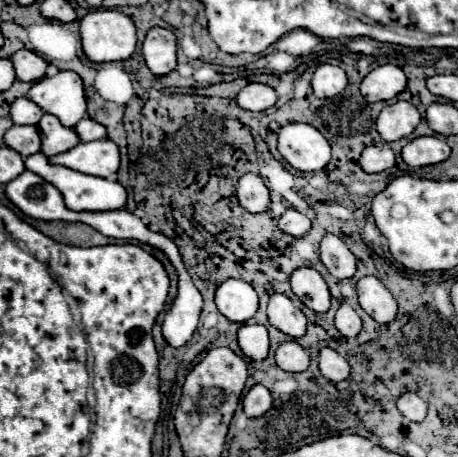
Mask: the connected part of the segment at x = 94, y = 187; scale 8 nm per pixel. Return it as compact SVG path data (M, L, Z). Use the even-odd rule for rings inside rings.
M36 152L32 156L28 156L24 160L26 168L36 172L38 176L42 176L44 180L48 180L50 184L54 184L62 196L64 196L64 202L70 210L90 210L90 212L104 212L104 210L120 210L126 206L126 190L120 182L112 182L112 180L106 180L106 178L98 178L98 176L88 176L88 174L82 174L82 172L76 172L76 170L70 170L66 166L58 166L58 164L50 164L48 158L42 154L42 152Z

